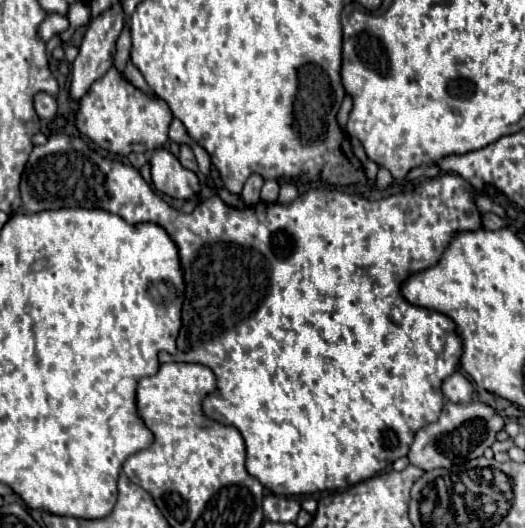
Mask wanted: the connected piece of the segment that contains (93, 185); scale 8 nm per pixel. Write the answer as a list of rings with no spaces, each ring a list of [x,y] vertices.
[[[50,135],[46,145],[38,145],[32,149],[30,159],[26,163],[22,181],[20,181],[20,195],[22,195],[22,207],[26,213],[38,213],[46,209],[60,209],[60,207],[86,207],[86,209],[106,209],[110,213],[120,215],[128,223],[156,223],[168,231],[168,235],[176,241],[180,249],[180,261],[184,269],[184,281],[186,281],[186,299],[182,307],[182,329],[178,335],[178,351],[174,353],[172,361],[184,361],[184,363],[202,363],[212,369],[218,381],[218,393],[204,399],[204,413],[220,423],[234,425],[244,441],[246,441],[246,469],[252,477],[256,477],[264,487],[268,487],[274,495],[310,495],[320,491],[334,491],[350,487],[352,483],[360,483],[364,479],[370,479],[372,475],[388,469],[394,459],[408,455],[408,449],[412,445],[414,433],[424,427],[424,423],[434,423],[444,407],[444,395],[442,395],[442,381],[456,371],[462,357],[462,339],[458,335],[456,323],[438,311],[416,307],[408,303],[400,295],[402,283],[432,265],[436,265],[450,245],[452,237],[460,231],[476,231],[482,227],[482,215],[476,209],[476,189],[460,175],[454,173],[442,173],[428,183],[418,183],[412,191],[404,191],[398,195],[390,195],[378,201],[360,199],[356,195],[348,195],[338,189],[308,189],[300,197],[296,197],[292,203],[256,203],[252,207],[230,207],[226,205],[218,195],[212,195],[206,203],[198,205],[192,213],[180,213],[172,209],[166,201],[162,201],[152,187],[142,179],[138,169],[124,165],[122,161],[106,159],[92,151],[88,143],[84,143],[80,137],[68,137],[68,135]]]

